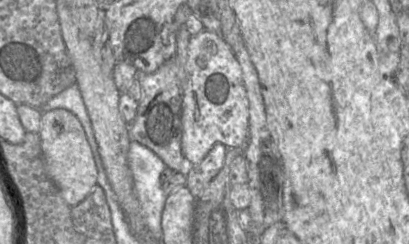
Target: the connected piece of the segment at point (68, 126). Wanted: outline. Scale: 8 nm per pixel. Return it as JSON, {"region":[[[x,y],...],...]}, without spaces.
{"region":[[[66,109],[42,113],[38,132],[45,172],[64,201],[74,207],[83,201],[97,184],[98,170],[84,128],[78,118]]]}

